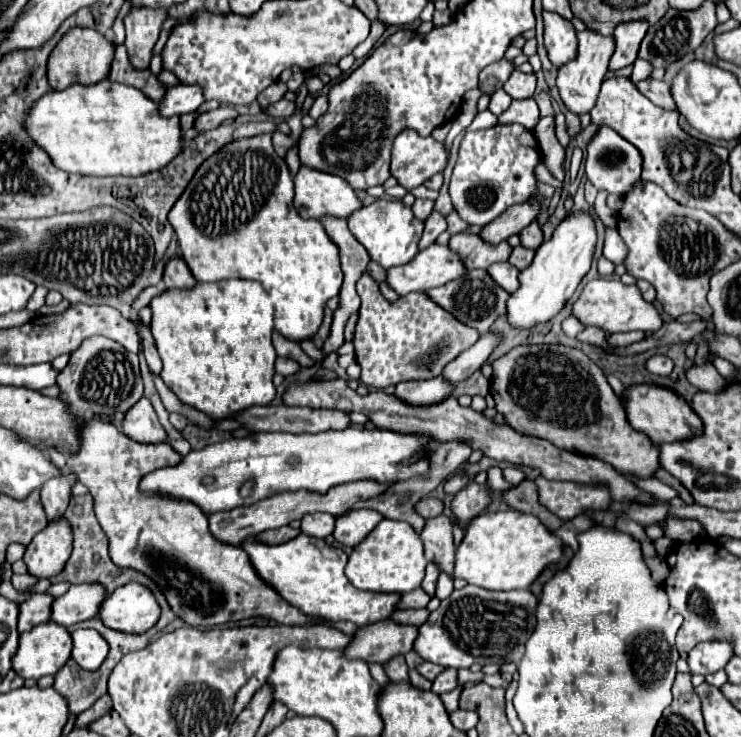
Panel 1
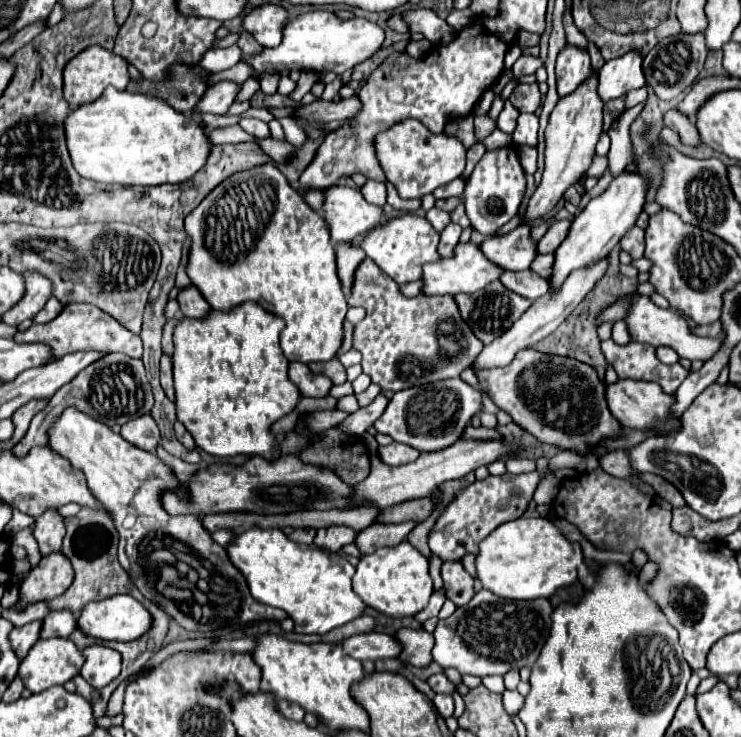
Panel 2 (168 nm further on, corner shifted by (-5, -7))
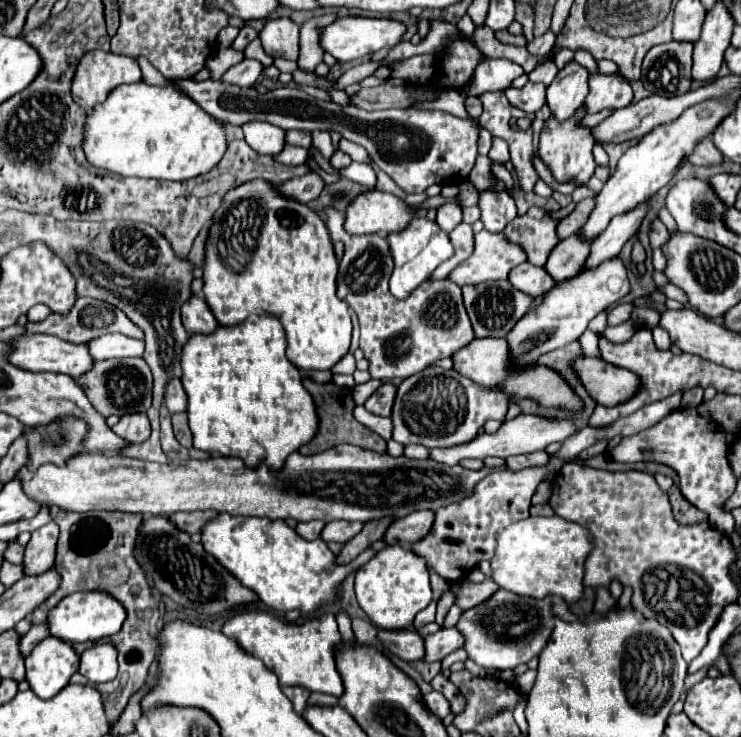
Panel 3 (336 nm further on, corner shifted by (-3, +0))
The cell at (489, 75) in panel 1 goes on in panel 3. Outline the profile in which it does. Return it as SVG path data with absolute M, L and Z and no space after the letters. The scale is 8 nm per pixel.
M549 30L545 36L533 38L533 40L527 44L527 52L529 52L531 56L547 56L547 54L551 54L553 44L555 44L555 36L553 36L553 32Z

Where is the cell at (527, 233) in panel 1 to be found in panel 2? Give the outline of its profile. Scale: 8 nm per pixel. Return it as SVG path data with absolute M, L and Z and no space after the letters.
M563 219L563 221L555 221L549 231L543 235L543 239L539 239L539 253L553 253L561 243L563 239L567 237L569 233L569 227L571 227L571 221L569 219Z

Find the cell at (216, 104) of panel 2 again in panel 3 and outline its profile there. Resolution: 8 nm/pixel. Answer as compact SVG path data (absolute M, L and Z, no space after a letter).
M243 60L243 62L239 62L237 66L231 66L225 72L221 82L235 84L239 88L249 88L249 86L255 84L255 80L259 78L261 70L263 70L263 66L257 60Z

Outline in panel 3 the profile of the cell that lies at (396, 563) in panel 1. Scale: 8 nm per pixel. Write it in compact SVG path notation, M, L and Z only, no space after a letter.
M385 546L365 566L355 572L355 594L359 606L377 628L401 630L413 624L413 618L423 610L433 594L429 586L429 572L425 558L401 546Z

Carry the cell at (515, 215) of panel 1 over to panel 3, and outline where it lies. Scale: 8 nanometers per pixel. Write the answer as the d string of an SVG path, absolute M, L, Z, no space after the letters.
M581 106L571 118L567 120L557 120L555 116L549 116L543 124L541 138L539 138L539 158L545 162L545 166L551 170L553 178L557 182L579 182L585 184L595 170L595 160L593 160L593 130L589 126L583 126L581 120L587 116L585 106Z

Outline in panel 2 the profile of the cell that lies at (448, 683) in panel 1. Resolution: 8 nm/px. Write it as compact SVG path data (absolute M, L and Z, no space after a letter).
M435 695L433 705L437 709L437 713L441 713L441 717L451 717L453 715L453 697L451 695Z

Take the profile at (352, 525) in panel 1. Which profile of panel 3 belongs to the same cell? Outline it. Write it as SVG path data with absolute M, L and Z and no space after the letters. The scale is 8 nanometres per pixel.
M419 510L419 512L411 512L403 518L397 518L391 522L391 526L387 528L387 532L383 534L383 540L387 544L411 544L415 540L419 540L421 536L425 536L429 532L433 524L433 512L431 510Z

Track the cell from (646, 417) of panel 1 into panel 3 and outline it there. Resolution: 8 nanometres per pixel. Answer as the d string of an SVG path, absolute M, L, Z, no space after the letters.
M577 358L573 368L581 376L589 396L607 408L627 402L637 394L637 390L641 390L641 380L637 374L607 364L599 358Z

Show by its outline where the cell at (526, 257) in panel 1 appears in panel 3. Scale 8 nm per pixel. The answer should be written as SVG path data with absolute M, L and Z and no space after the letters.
M577 236L561 240L545 262L545 270L555 282L563 282L579 272L589 252L589 242L581 242Z

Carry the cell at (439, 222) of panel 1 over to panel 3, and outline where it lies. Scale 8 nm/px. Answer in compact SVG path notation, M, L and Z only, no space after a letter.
M461 222L453 232L449 232L449 240L455 248L455 254L445 262L445 268L439 266L439 270L443 270L441 274L437 274L439 278L445 278L459 262L469 258L469 252L473 252L473 232L471 232L469 224Z

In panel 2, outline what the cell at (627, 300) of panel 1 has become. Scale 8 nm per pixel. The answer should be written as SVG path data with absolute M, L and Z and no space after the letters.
M629 295L629 297L633 299L633 305L631 305L625 321L627 321L629 333L633 335L633 341L647 343L647 345L653 345L653 347L661 347L661 345L671 347L679 357L685 357L689 361L695 361L695 359L709 361L717 353L717 349L721 349L721 341L693 335L687 319L679 311L659 309L649 297L643 297L643 295Z

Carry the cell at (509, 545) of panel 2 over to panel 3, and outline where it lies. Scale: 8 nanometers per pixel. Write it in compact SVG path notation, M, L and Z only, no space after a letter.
M529 516L497 532L497 550L491 558L491 578L499 588L533 598L557 594L577 602L583 594L583 562L591 550L589 532L559 516Z

